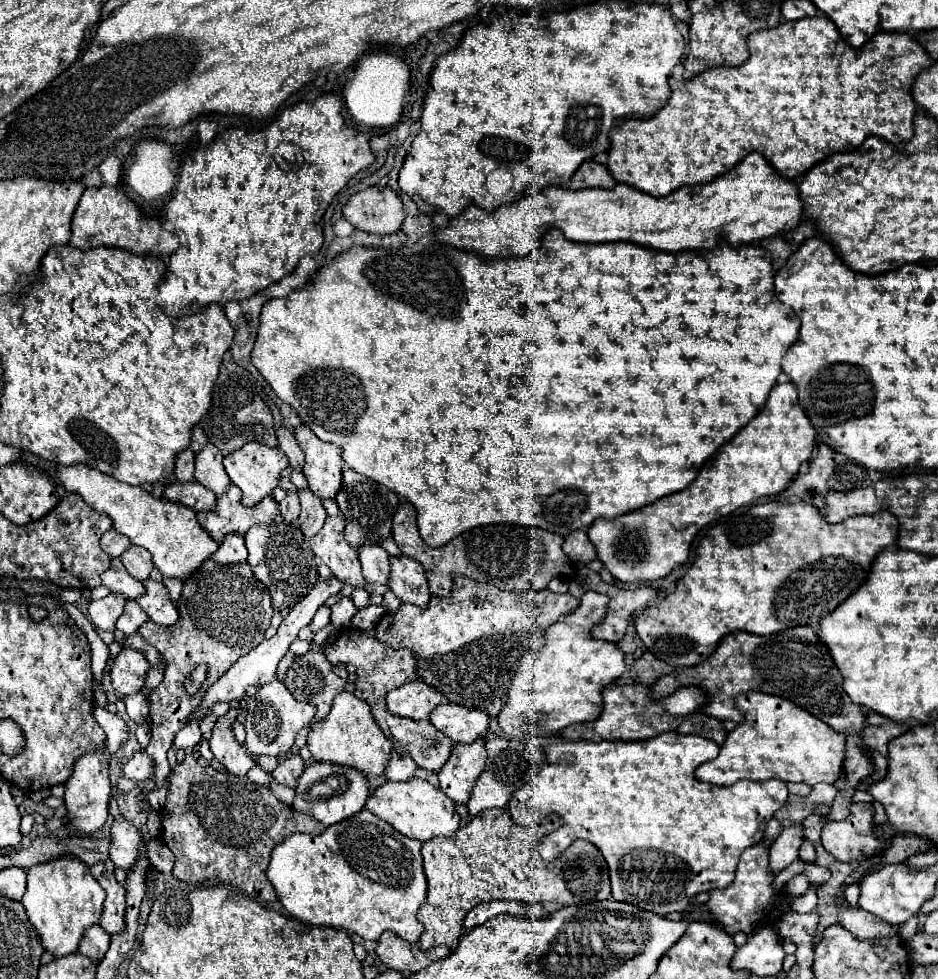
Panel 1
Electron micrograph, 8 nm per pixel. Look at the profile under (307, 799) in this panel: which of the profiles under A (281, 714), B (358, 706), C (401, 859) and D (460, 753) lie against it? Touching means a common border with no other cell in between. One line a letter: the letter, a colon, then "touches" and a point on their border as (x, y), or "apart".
A: apart
B: touches (342, 765)
C: touches (346, 818)
D: apart

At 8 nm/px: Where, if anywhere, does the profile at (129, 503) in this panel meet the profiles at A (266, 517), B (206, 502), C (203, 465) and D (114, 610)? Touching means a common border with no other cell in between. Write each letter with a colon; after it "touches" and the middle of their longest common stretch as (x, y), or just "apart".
A: touches (204, 530)
B: touches (180, 503)
C: apart
D: apart

